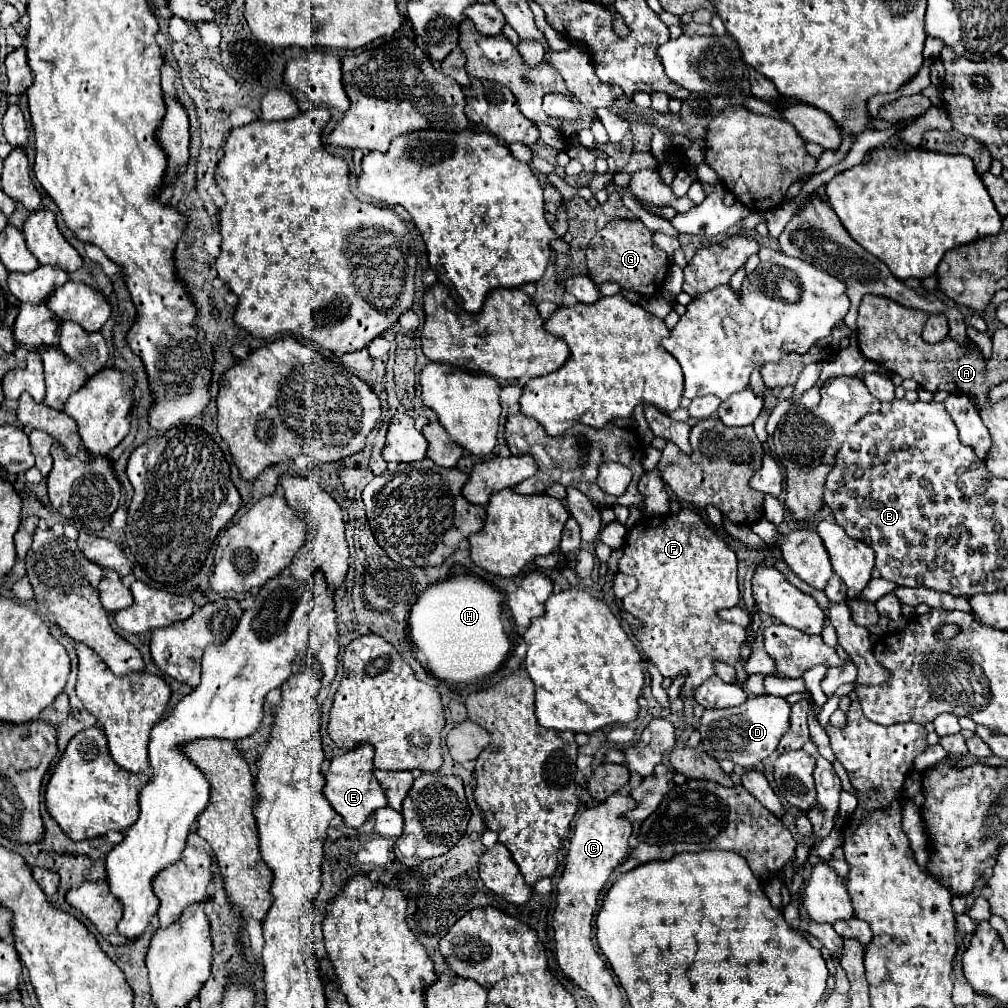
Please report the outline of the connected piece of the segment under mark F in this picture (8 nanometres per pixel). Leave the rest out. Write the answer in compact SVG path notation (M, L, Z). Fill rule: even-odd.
M683 508L677 514L667 516L647 516L641 518L627 534L623 546L623 558L619 562L619 572L631 574L637 578L639 586L633 594L621 600L623 608L637 616L643 622L643 628L635 632L635 638L641 644L641 650L657 664L659 672L665 678L675 678L681 670L687 670L689 676L685 680L683 690L695 690L707 678L715 674L713 662L721 660L733 666L739 658L739 644L745 640L745 628L725 622L717 616L723 608L733 608L739 602L737 588L737 556L731 546L721 538L721 534L707 524L691 508Z

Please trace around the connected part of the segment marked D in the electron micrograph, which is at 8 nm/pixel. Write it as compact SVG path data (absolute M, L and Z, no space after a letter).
M755 696L747 702L733 706L733 708L713 708L705 710L701 716L701 724L697 728L701 736L701 748L715 758L731 760L733 764L739 764L747 770L755 768L759 762L763 762L767 756L771 756L783 738L783 734L789 730L789 704L781 696Z

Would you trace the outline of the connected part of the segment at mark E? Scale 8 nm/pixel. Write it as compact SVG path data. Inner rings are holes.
M361 744L355 750L331 758L329 770L325 772L325 782L327 782L323 788L325 798L349 828L363 826L363 822L373 814L373 810L387 806L385 792L377 778L373 776L373 746Z

